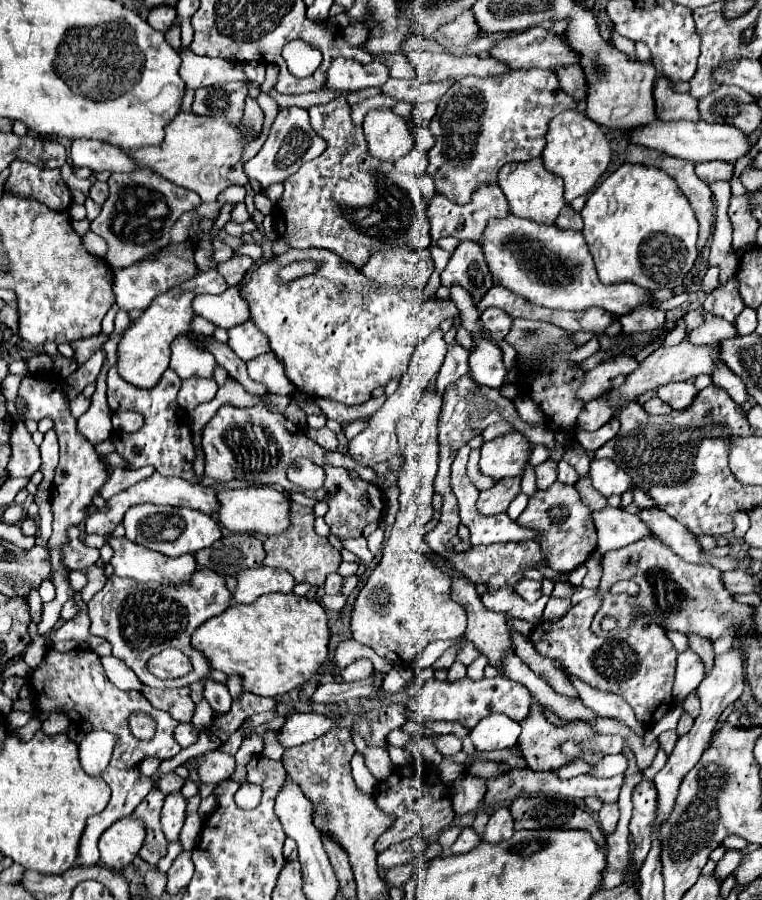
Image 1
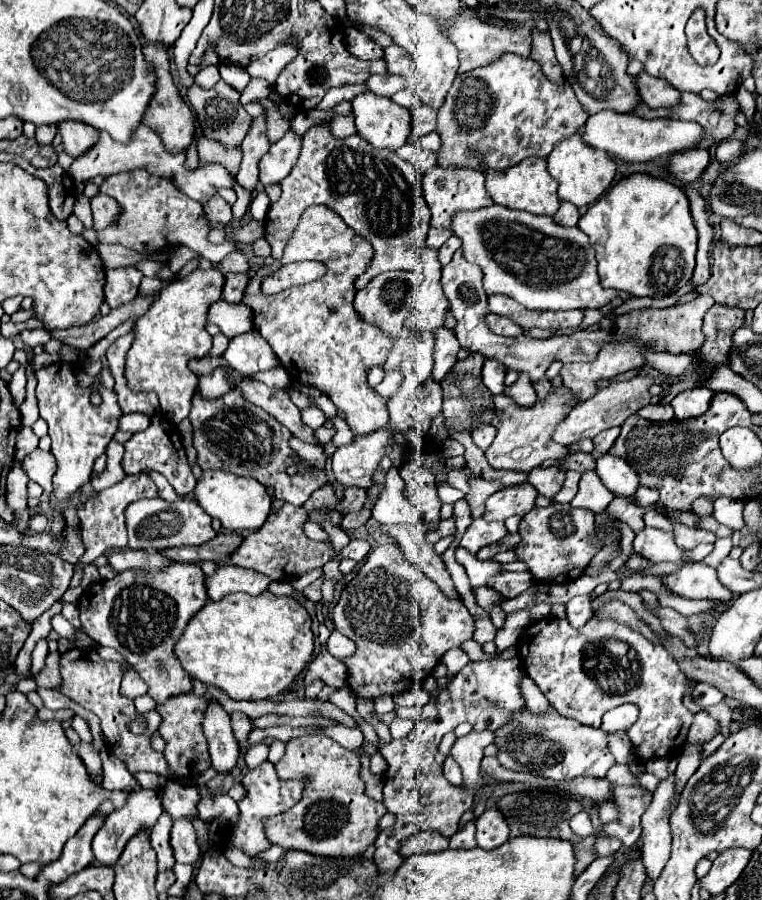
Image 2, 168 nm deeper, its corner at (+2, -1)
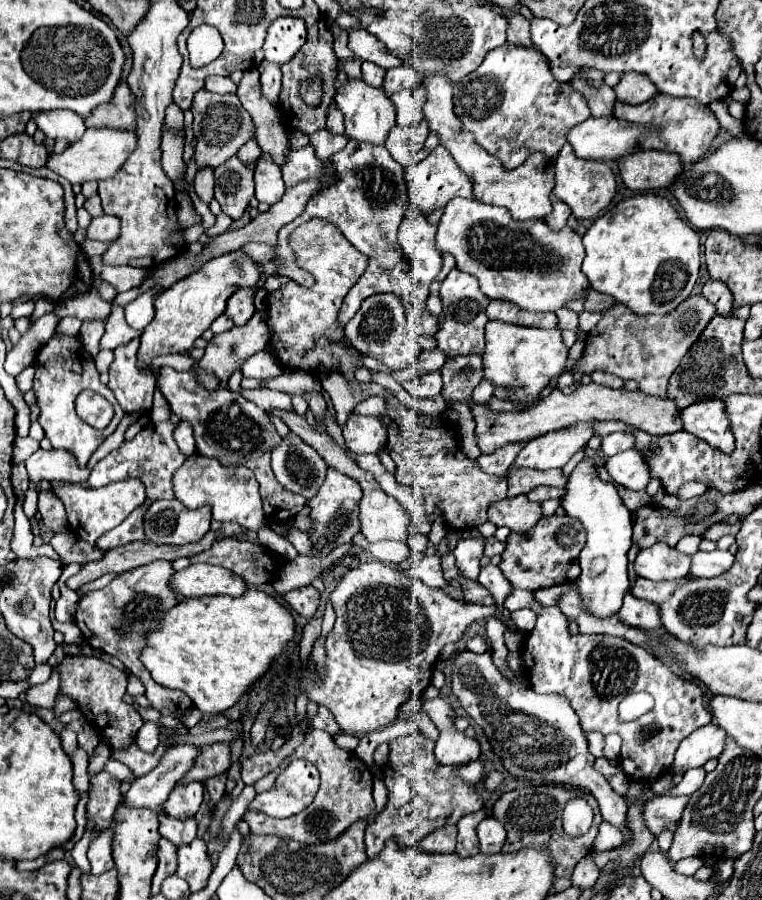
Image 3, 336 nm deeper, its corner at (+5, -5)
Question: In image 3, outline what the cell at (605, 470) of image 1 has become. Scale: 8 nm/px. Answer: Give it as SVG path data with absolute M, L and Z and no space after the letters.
M630 448L606 460L606 470L616 484L630 490L644 490L650 482L650 468L640 450Z

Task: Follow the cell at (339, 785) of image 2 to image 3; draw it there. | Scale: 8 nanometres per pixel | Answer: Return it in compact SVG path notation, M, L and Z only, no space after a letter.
M312 730L306 740L288 756L282 760L282 764L278 768L274 768L270 774L266 774L264 778L260 778L254 784L256 794L268 790L276 776L294 760L294 758L304 758L310 760L318 772L320 772L320 790L314 798L314 802L310 804L308 810L286 818L286 820L276 820L270 818L258 810L248 810L244 814L244 820L248 822L250 830L256 834L276 834L280 838L292 838L298 840L302 844L320 844L320 842L330 842L332 838L340 836L352 822L372 816L374 810L374 800L372 800L372 770L354 754L348 750L342 750L340 746L336 746L334 738L324 732L324 730Z

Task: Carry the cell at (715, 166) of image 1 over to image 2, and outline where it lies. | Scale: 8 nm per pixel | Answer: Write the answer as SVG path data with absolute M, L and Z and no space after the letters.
M699 148L699 150L687 150L687 154L673 154L669 158L667 170L673 176L677 176L677 180L681 180L683 184L689 184L699 180L709 164L711 164L709 150Z

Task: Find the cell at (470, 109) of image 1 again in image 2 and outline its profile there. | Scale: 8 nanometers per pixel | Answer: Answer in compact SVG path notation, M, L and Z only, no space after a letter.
M503 54L503 58L499 62L493 62L491 66L481 66L467 74L459 74L455 78L437 114L437 132L441 136L437 164L473 168L485 172L485 170L507 170L529 156L547 158L553 146L559 140L575 134L585 124L587 118L589 114L581 108L571 86L567 84L555 86L543 74L543 70L539 70L539 64L533 58Z

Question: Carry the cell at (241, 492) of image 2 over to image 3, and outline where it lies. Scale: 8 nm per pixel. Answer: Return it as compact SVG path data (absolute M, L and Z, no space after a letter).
M192 454L174 472L172 488L174 488L174 496L186 508L200 508L204 504L210 504L214 520L218 522L234 520L252 532L258 532L264 526L264 510L260 506L256 478L244 466L222 466L218 458L206 458L200 454Z

